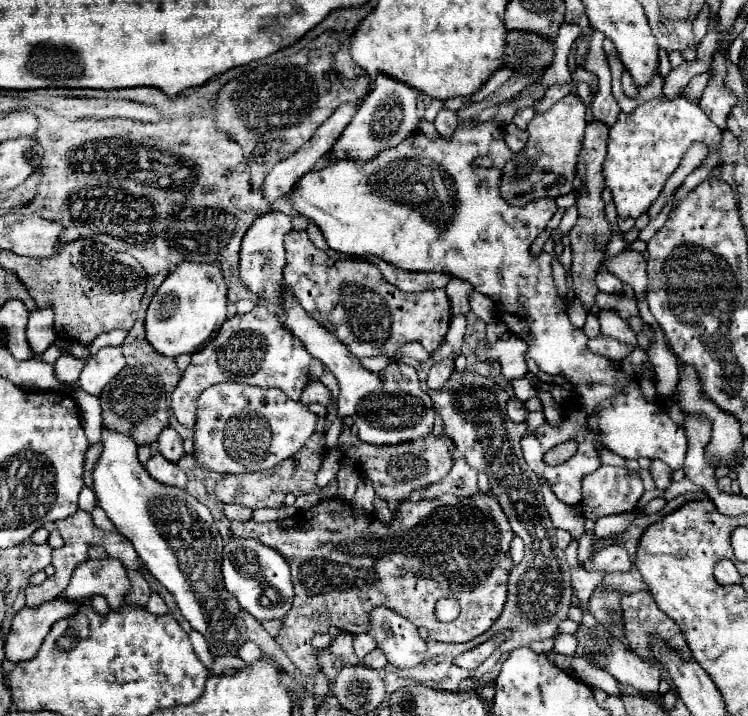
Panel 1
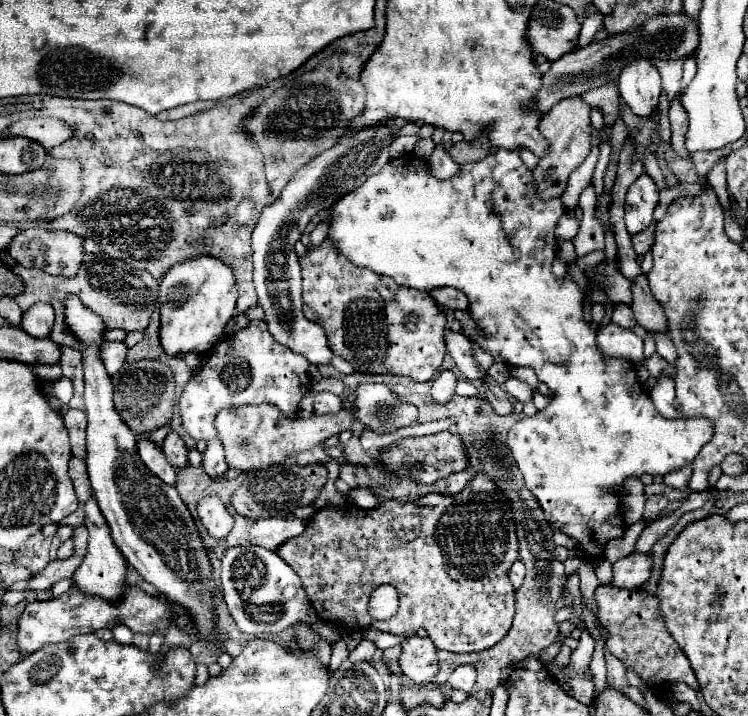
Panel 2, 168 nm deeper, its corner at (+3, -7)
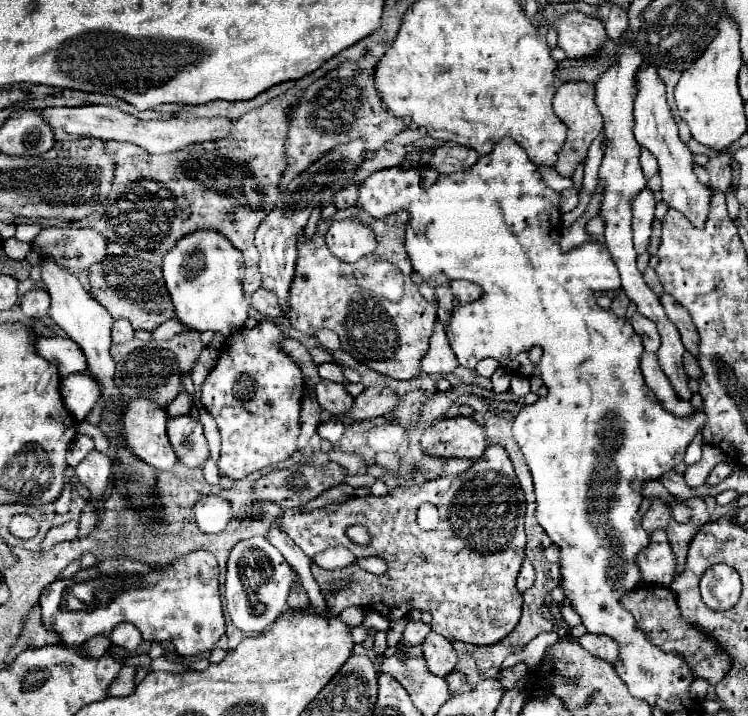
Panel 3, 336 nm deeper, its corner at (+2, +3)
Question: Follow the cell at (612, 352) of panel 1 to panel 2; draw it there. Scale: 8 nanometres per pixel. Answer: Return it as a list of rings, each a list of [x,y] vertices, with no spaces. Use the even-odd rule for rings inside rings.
[[[615,323],[603,325],[597,333],[597,347],[603,355],[625,357],[633,363],[641,363],[643,357],[643,339],[637,337],[631,329],[623,329]]]

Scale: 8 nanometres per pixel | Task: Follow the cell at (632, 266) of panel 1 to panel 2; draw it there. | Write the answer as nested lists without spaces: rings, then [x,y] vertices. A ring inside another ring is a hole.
[[[639,275],[633,281],[633,313],[635,319],[641,327],[645,327],[647,331],[659,331],[667,335],[667,321],[665,321],[665,311],[659,305],[659,301],[653,297],[647,277]]]

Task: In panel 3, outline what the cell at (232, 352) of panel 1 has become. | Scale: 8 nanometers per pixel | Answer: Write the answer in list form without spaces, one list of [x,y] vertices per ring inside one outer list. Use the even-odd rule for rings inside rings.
[[[268,319],[252,329],[238,329],[226,337],[216,367],[202,383],[200,401],[218,423],[222,437],[218,469],[228,479],[244,479],[262,467],[276,467],[296,451],[304,377],[292,357],[280,349],[284,339],[284,331]]]

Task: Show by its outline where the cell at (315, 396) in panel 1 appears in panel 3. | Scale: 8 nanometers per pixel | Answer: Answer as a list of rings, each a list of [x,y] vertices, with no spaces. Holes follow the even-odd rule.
[[[320,381],[316,387],[316,401],[328,415],[342,415],[352,405],[352,395],[346,391],[342,383],[332,381]]]

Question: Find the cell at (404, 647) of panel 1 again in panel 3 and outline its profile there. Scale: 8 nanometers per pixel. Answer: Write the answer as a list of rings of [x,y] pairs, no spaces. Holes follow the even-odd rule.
[[[430,631],[422,643],[422,657],[426,659],[430,673],[438,677],[446,677],[454,671],[456,653],[452,649],[452,643],[434,631]]]

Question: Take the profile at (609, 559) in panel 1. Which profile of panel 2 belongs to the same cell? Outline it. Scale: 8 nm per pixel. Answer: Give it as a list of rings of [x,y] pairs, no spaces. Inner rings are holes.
[[[633,553],[613,563],[613,583],[621,589],[639,589],[647,583],[653,569],[651,553]]]

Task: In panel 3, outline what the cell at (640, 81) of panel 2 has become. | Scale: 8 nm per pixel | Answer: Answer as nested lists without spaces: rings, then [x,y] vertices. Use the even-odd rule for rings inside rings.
[[[640,67],[636,73],[634,85],[636,85],[634,137],[642,147],[650,149],[650,153],[658,159],[660,177],[662,177],[662,199],[668,203],[668,207],[684,213],[692,225],[702,227],[706,221],[706,215],[708,215],[708,203],[712,197],[712,189],[708,185],[702,185],[692,171],[692,153],[678,137],[678,125],[672,119],[670,107],[666,105],[664,81],[660,79],[660,75],[654,67]]]

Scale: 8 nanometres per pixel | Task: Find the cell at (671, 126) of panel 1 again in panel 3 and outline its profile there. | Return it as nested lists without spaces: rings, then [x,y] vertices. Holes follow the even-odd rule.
[[[644,187],[632,201],[632,229],[634,229],[634,247],[636,253],[644,253],[650,239],[650,225],[654,219],[656,193],[650,187]]]

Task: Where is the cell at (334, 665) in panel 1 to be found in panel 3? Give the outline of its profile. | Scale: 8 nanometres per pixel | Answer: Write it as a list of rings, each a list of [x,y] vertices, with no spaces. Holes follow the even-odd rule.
[[[300,583],[294,585],[294,589],[292,589],[290,597],[288,597],[288,607],[290,607],[292,611],[304,611],[304,609],[310,607],[308,595],[306,595],[306,591],[304,591],[304,587],[302,587]]]

